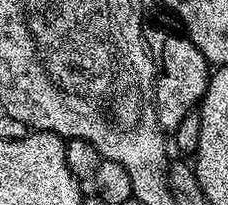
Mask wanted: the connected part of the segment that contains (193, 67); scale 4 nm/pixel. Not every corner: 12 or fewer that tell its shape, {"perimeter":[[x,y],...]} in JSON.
{"perimeter":[[150,25],[156,120],[174,131],[212,73],[189,38]]}

